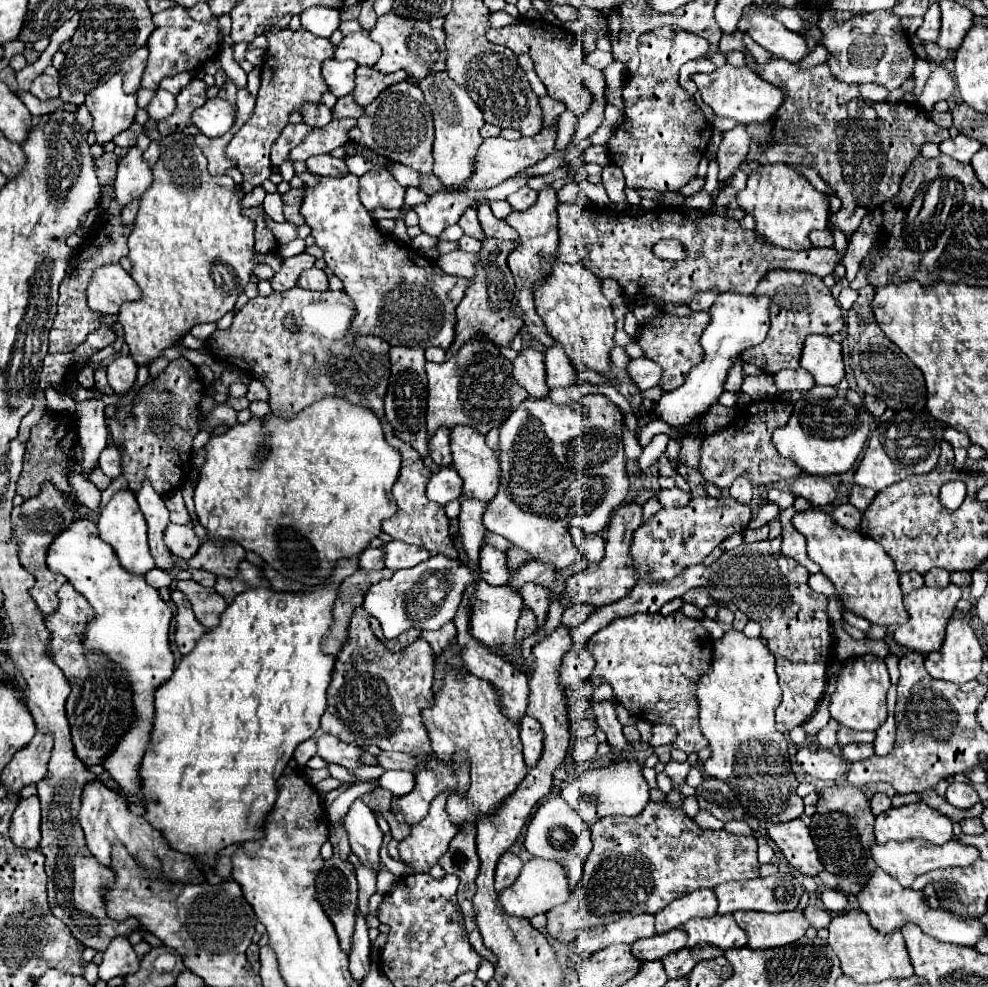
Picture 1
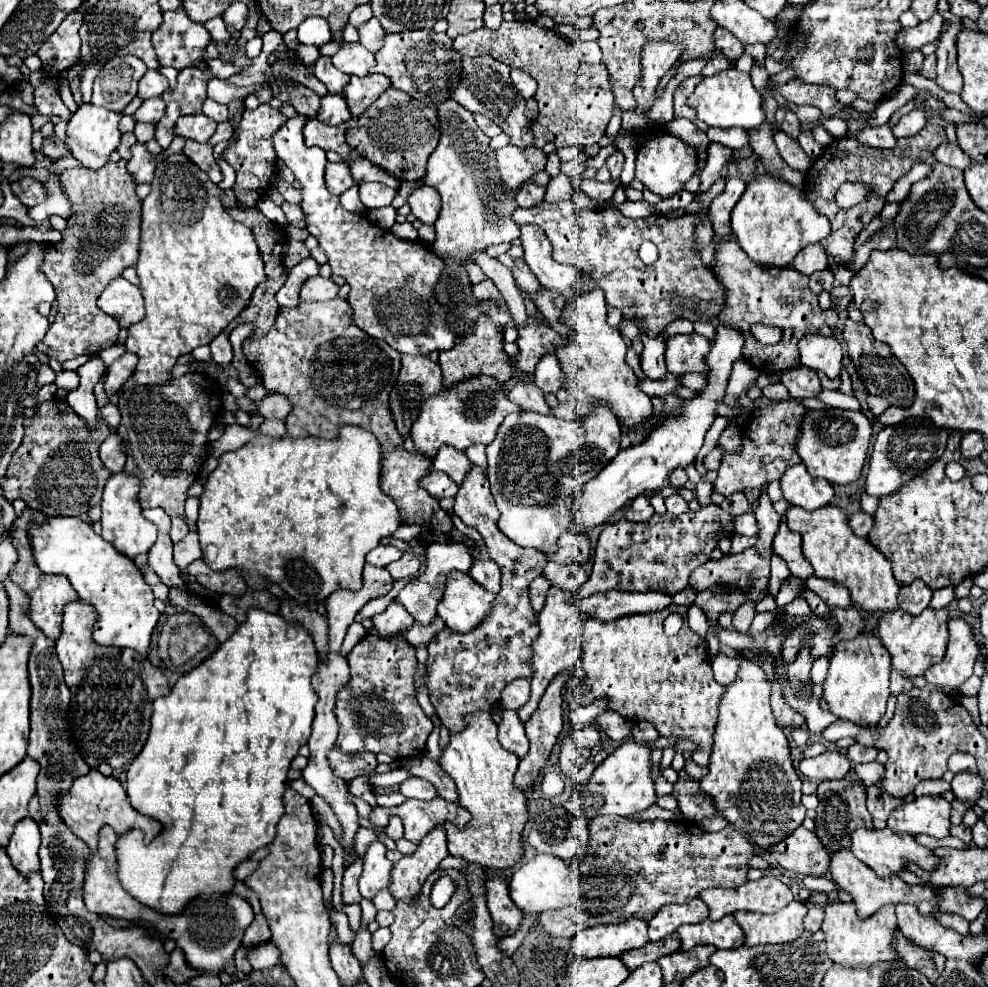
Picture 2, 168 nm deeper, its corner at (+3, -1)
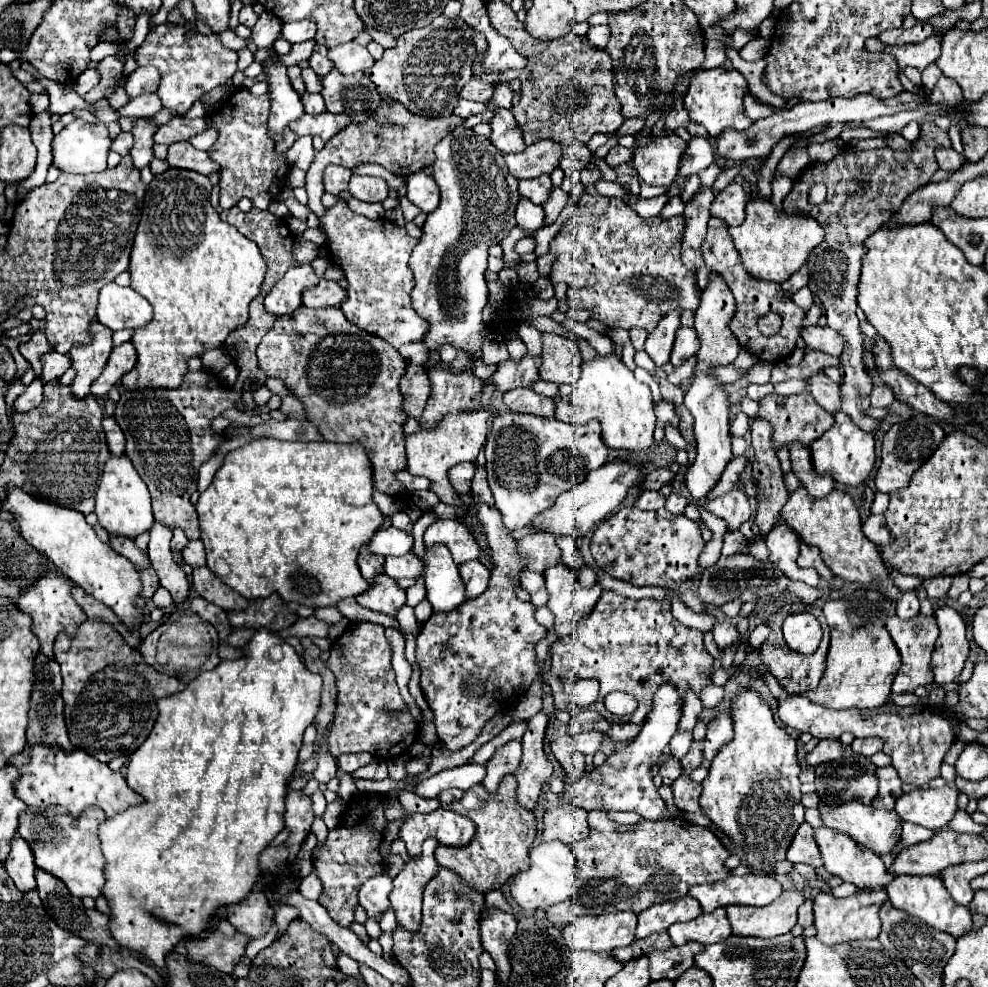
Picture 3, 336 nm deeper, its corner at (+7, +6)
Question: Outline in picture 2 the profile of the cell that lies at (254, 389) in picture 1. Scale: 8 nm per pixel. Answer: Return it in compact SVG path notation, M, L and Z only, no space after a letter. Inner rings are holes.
M266 394L264 398L256 400L254 404L256 404L258 414L262 418L284 420L288 416L288 412L290 412L290 402L284 396L278 396L278 394Z

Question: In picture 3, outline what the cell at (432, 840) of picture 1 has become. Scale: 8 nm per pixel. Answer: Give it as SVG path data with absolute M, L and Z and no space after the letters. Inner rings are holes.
M428 839L422 845L422 855L404 865L404 869L394 879L394 889L390 893L390 903L396 915L396 923L406 931L418 931L422 925L422 893L430 879L438 873L438 863L434 851L438 841Z

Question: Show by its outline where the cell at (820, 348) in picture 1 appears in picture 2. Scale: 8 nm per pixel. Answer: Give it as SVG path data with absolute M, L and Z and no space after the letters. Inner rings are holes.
M820 334L804 336L798 344L802 366L824 372L830 380L840 376L842 370L842 346L832 338L824 338Z

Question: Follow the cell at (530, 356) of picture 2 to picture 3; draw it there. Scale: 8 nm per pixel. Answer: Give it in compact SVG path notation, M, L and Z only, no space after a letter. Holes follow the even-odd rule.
M526 355L518 363L506 361L496 369L496 373L486 383L494 385L494 389L500 393L506 393L518 387L532 387L540 379L538 377L540 363L542 363L542 357L530 357L530 355Z

